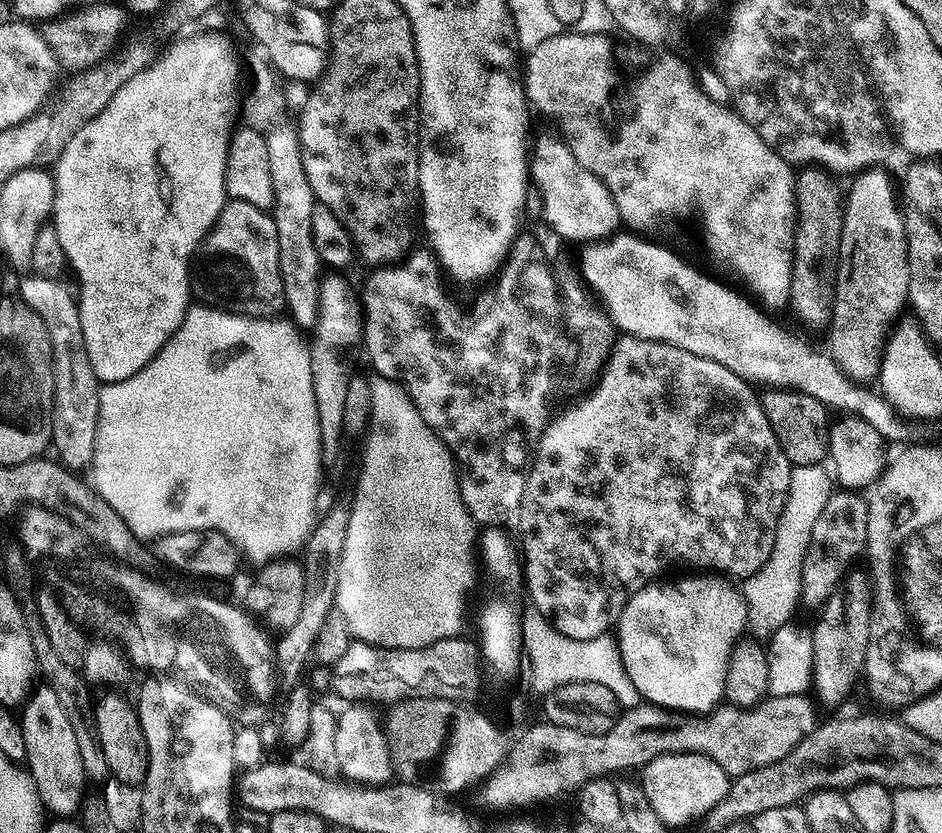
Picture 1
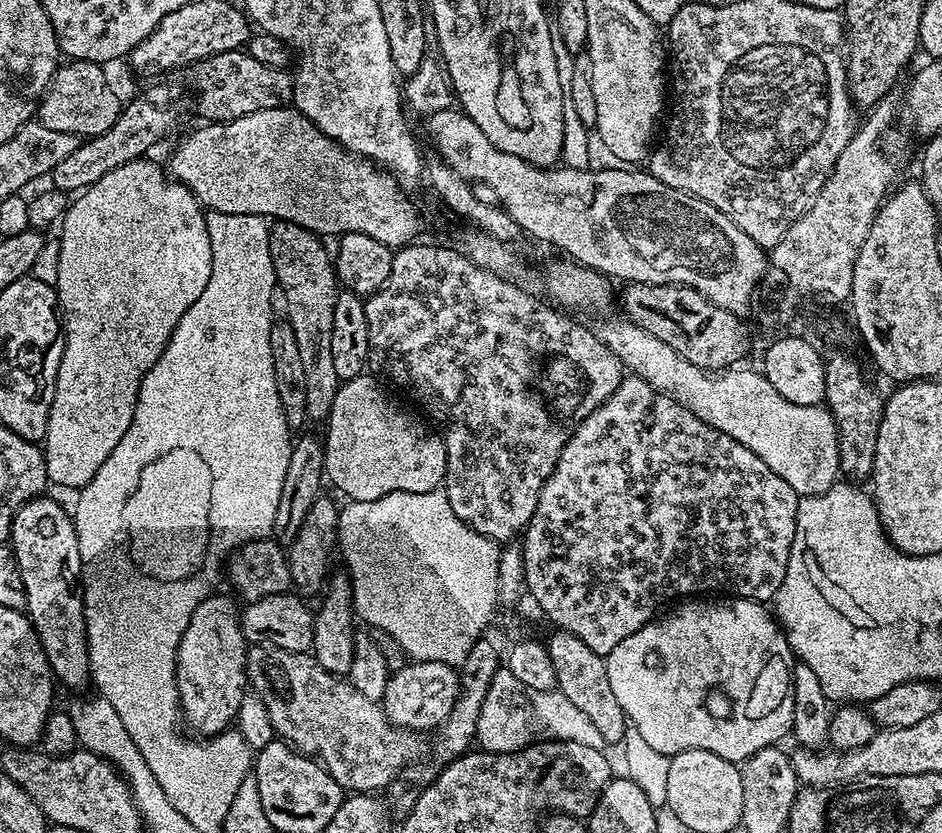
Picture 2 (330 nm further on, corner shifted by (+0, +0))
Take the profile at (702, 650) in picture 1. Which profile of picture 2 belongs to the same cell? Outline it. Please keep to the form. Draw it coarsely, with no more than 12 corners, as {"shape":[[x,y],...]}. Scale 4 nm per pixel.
{"shape":[[692,598],[606,674],[658,754],[743,762],[794,718],[761,601]]}

